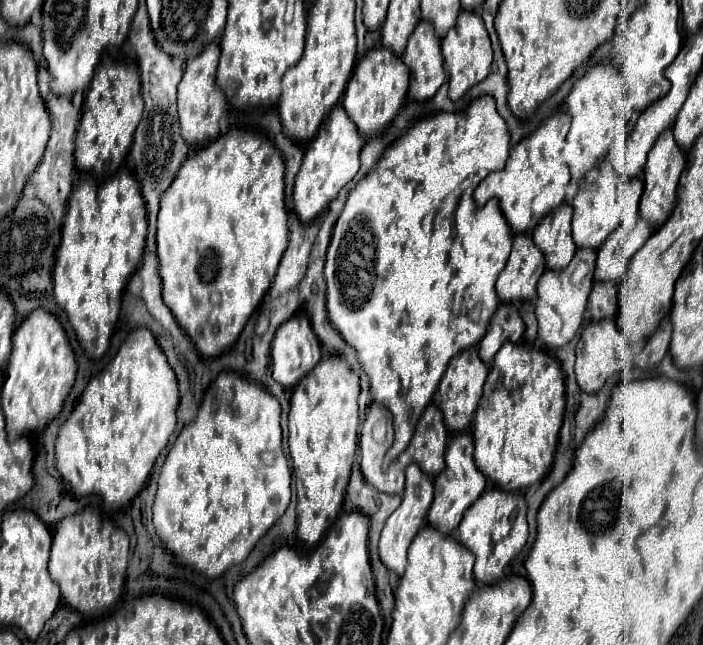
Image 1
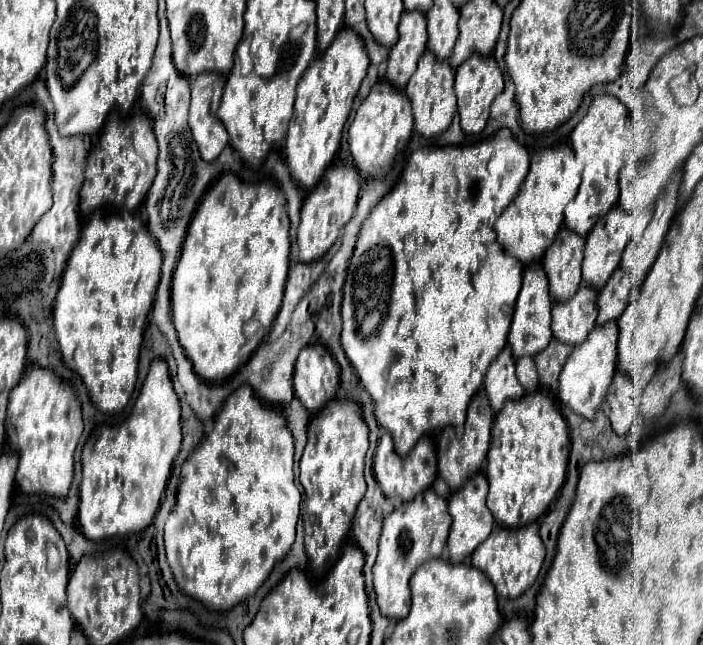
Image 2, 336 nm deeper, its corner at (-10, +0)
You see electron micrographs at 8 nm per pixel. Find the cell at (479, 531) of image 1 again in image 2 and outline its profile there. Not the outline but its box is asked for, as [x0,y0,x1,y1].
[471,526,545,598]

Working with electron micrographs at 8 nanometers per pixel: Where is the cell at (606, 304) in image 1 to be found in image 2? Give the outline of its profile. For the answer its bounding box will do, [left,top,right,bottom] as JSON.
[559,322,617,420]

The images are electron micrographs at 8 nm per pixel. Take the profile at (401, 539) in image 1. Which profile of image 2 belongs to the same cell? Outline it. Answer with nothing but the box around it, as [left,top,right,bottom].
[373,490,451,620]

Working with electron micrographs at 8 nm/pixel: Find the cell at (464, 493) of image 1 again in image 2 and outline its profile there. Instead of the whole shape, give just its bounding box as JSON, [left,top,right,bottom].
[447,474,495,564]

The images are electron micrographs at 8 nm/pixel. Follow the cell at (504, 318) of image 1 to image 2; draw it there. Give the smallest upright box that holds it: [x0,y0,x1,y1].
[485,350,525,414]

